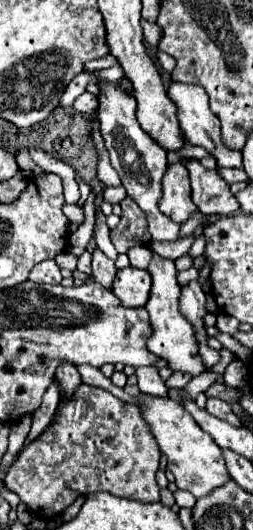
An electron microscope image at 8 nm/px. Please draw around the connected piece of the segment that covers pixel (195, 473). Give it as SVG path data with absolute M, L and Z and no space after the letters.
M140 392L136 398L138 398L138 408L142 412L142 418L150 426L150 432L156 438L160 452L166 454L168 470L174 474L180 490L188 490L196 498L202 498L214 488L230 480L230 474L224 466L222 450L214 444L212 436L208 436L206 432L202 432L202 428L198 428L198 424L194 424L194 418L186 414L186 410L178 402L162 396L144 394L144 392Z

